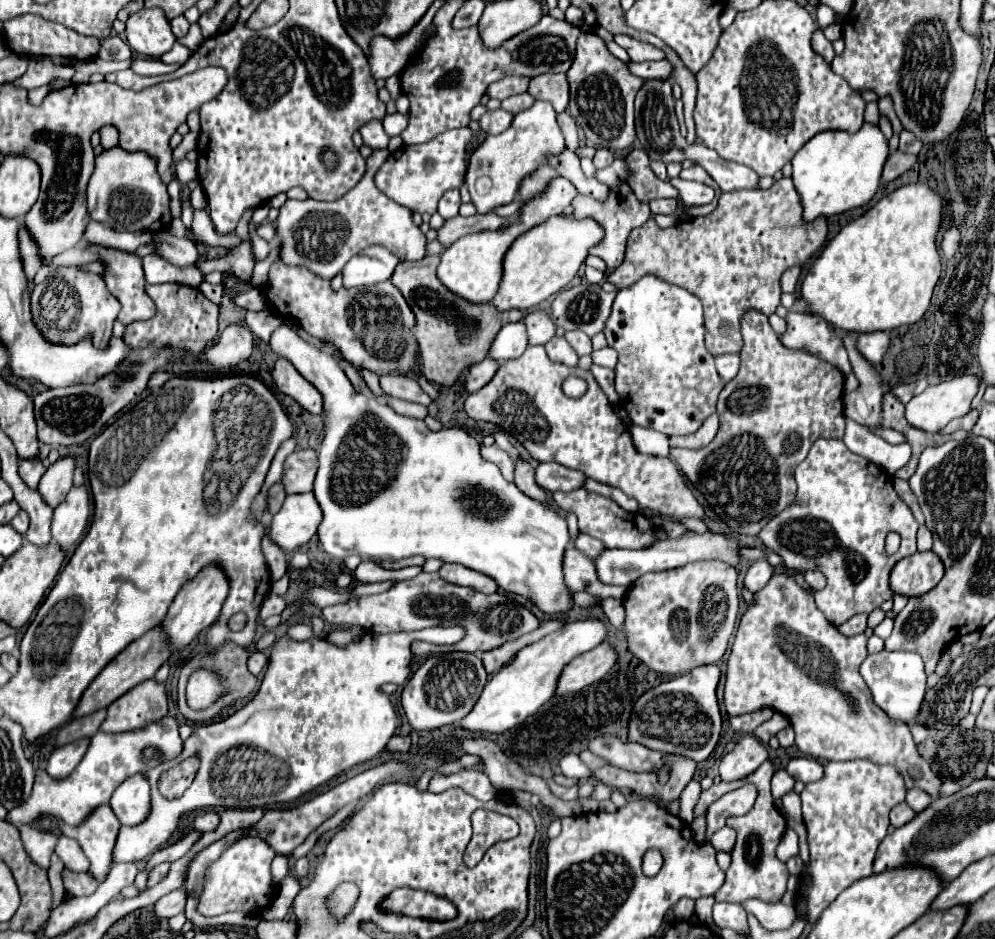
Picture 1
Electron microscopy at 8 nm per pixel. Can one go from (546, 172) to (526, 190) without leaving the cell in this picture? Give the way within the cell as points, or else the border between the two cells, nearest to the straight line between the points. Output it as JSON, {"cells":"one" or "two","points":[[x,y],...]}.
{"cells":"one","points":[[536,181]]}

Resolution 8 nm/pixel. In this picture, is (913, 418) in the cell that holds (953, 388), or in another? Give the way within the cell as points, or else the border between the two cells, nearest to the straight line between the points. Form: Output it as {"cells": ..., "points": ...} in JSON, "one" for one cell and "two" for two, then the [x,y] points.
{"cells":"one","points":[[923,412]]}

